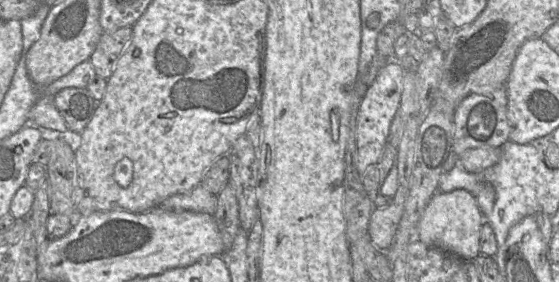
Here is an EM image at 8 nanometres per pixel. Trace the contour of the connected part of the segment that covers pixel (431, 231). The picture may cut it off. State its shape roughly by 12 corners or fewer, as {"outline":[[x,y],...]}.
{"outline":[[437,191],[416,238],[463,259],[480,254],[474,195]]}

